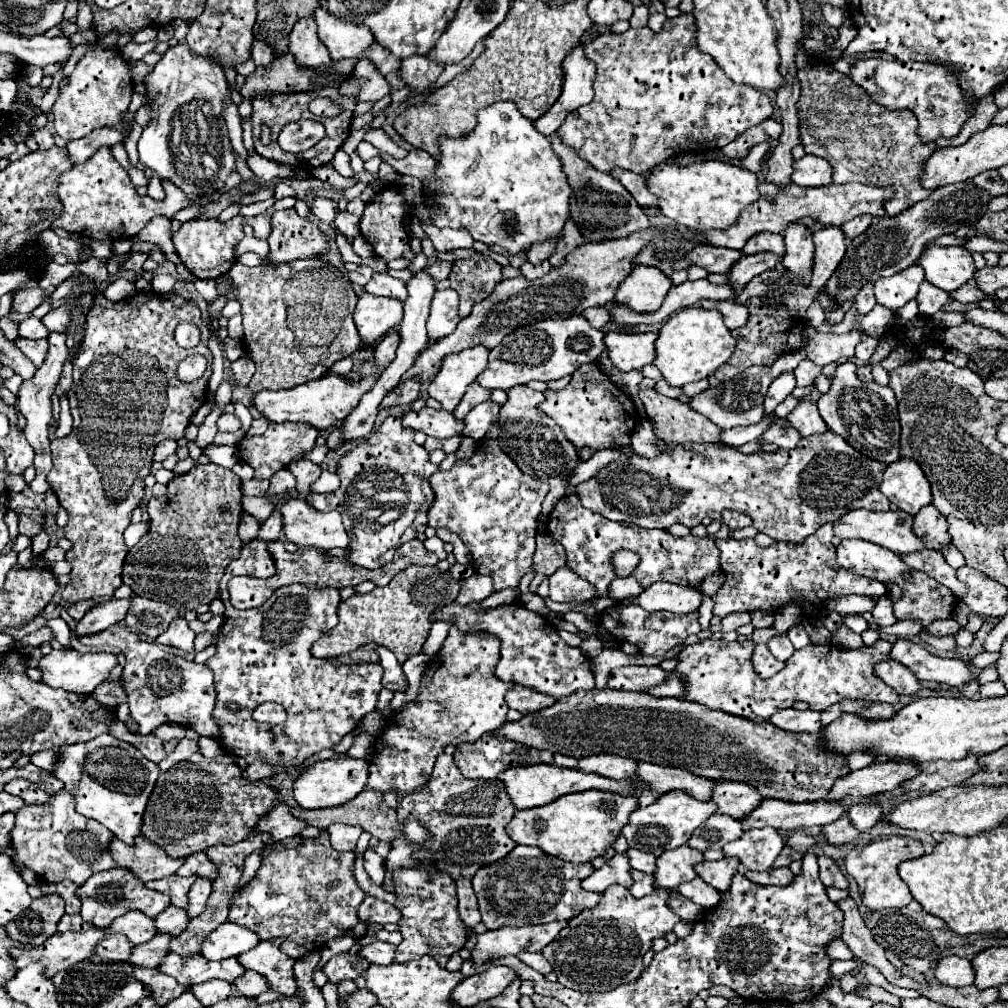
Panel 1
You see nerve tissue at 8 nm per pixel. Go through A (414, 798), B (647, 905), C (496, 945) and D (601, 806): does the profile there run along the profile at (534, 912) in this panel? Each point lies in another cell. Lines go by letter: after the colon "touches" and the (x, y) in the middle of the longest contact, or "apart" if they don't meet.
A: touches (493, 862)
B: touches (587, 908)
C: touches (528, 924)
D: touches (552, 855)

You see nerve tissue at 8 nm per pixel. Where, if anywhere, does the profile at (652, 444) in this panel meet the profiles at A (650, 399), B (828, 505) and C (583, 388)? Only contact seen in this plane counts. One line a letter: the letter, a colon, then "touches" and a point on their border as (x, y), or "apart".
A: touches (655, 432)
B: touches (648, 457)
C: touches (631, 439)

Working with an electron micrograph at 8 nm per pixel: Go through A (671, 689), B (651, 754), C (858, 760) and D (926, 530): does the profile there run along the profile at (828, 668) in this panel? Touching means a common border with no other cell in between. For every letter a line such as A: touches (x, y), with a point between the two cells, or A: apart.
A: touches (683, 681)
B: touches (724, 711)
C: apart
D: apart

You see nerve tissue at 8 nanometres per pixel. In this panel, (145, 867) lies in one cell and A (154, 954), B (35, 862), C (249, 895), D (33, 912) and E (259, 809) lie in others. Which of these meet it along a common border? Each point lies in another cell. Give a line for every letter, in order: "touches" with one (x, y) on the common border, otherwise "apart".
A: apart
B: touches (111, 852)
C: apart
D: apart
E: touches (161, 847)

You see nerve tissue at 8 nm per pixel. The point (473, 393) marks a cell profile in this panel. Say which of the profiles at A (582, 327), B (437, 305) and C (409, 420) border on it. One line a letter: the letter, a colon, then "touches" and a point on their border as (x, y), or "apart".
A: touches (482, 386)
B: apart
C: touches (456, 417)

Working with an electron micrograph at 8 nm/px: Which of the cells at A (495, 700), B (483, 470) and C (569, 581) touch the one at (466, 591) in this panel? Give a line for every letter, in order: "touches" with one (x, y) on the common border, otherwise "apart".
A: apart
B: touches (488, 576)
C: apart

